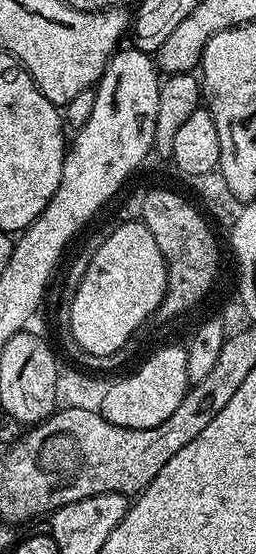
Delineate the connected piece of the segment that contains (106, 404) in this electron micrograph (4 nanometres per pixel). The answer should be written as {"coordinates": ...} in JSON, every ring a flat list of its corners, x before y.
{"coordinates":[[184,346,161,347,134,375,129,375,118,383,110,382,100,412,107,421,115,425,131,429,151,429,167,421,167,417,171,417,171,413,179,409,179,401,183,401,190,386]]}

